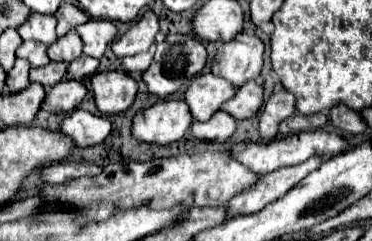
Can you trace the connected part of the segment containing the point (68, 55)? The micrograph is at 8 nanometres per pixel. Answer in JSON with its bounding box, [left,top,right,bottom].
[48,29,82,61]

